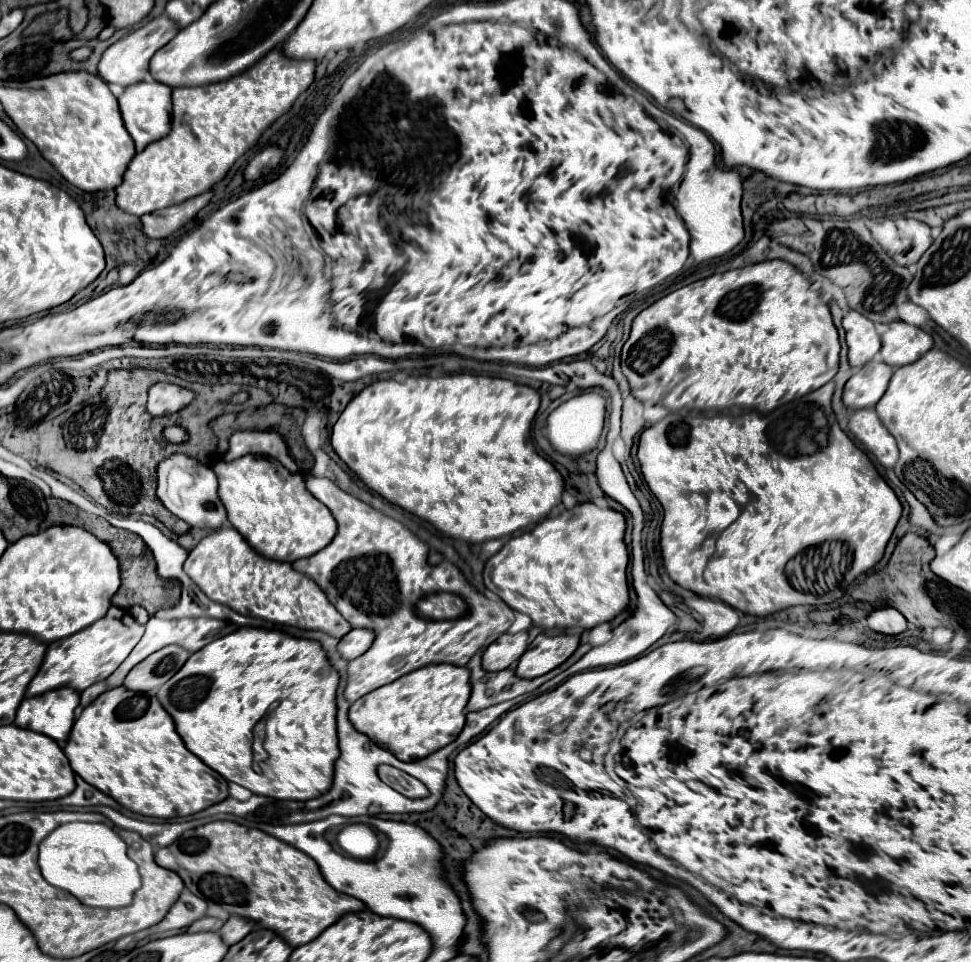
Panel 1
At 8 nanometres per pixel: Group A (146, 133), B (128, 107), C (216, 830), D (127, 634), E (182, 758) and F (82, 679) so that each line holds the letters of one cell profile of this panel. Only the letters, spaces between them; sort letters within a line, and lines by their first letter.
A B
C
D F
E

